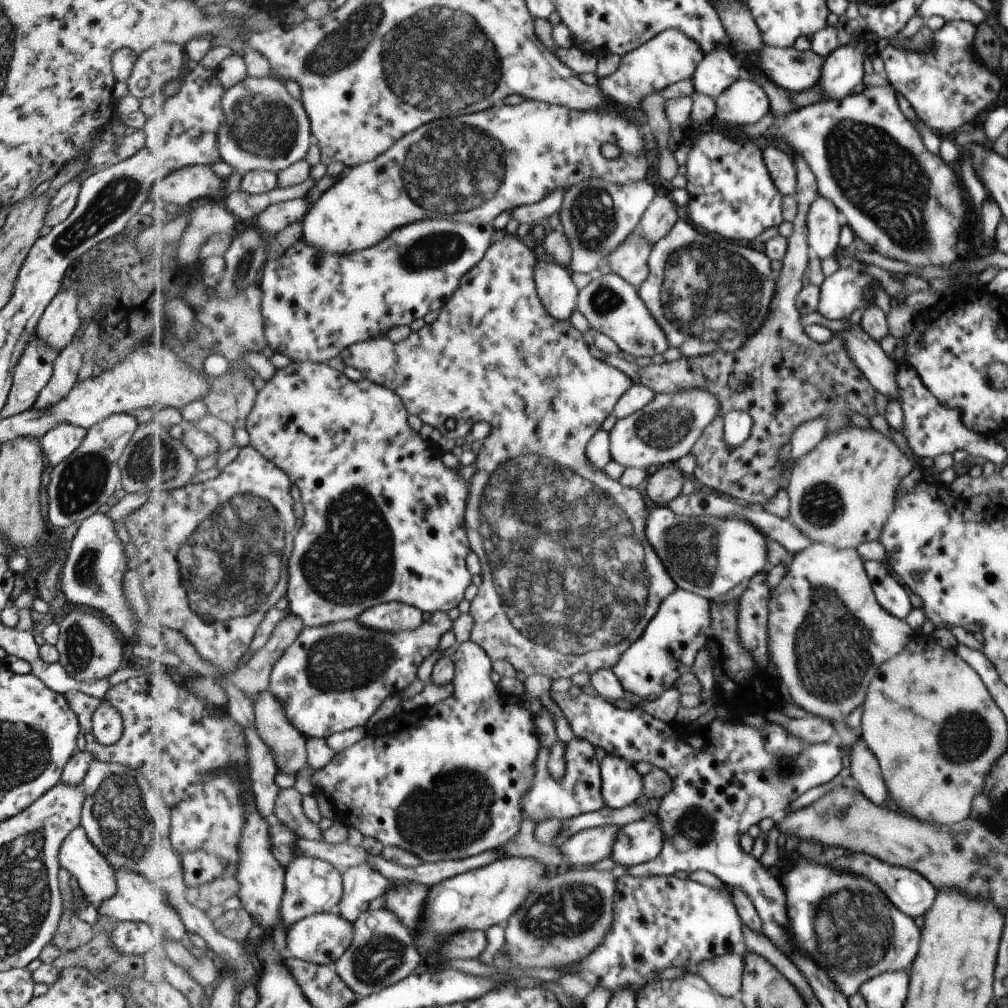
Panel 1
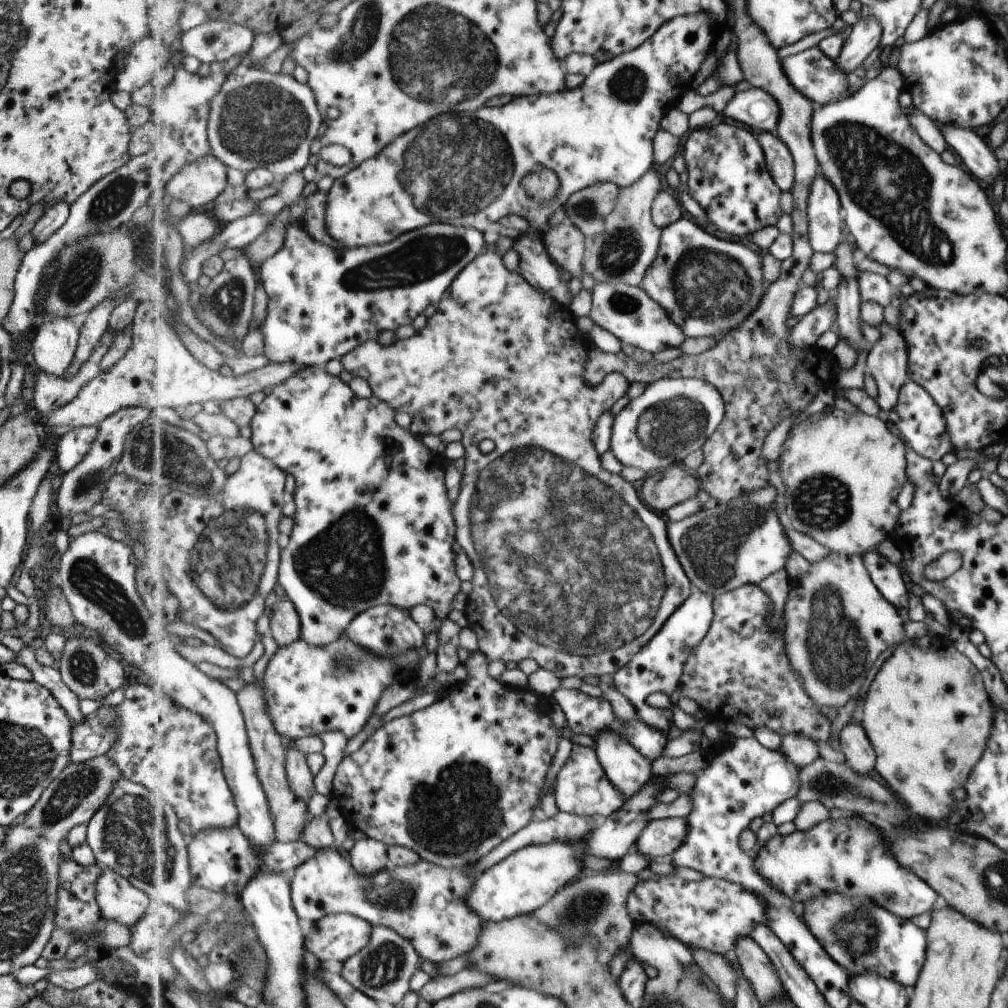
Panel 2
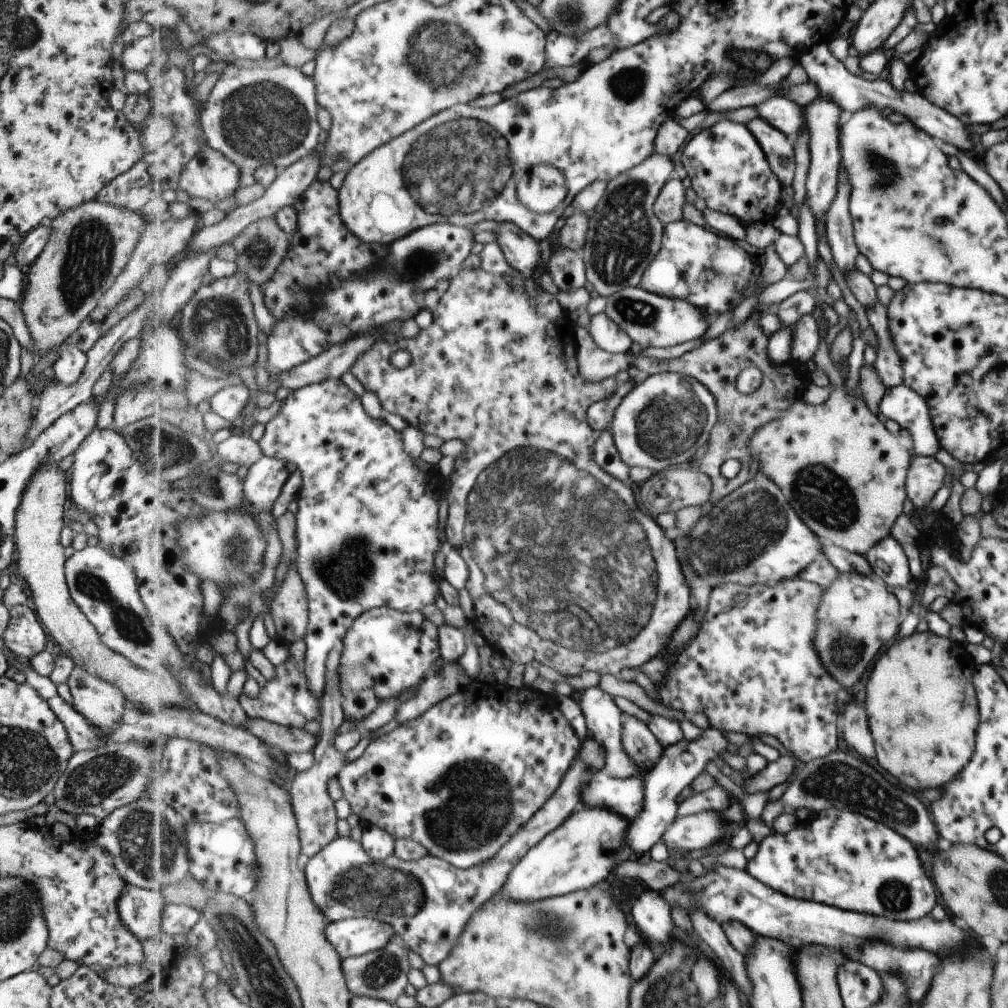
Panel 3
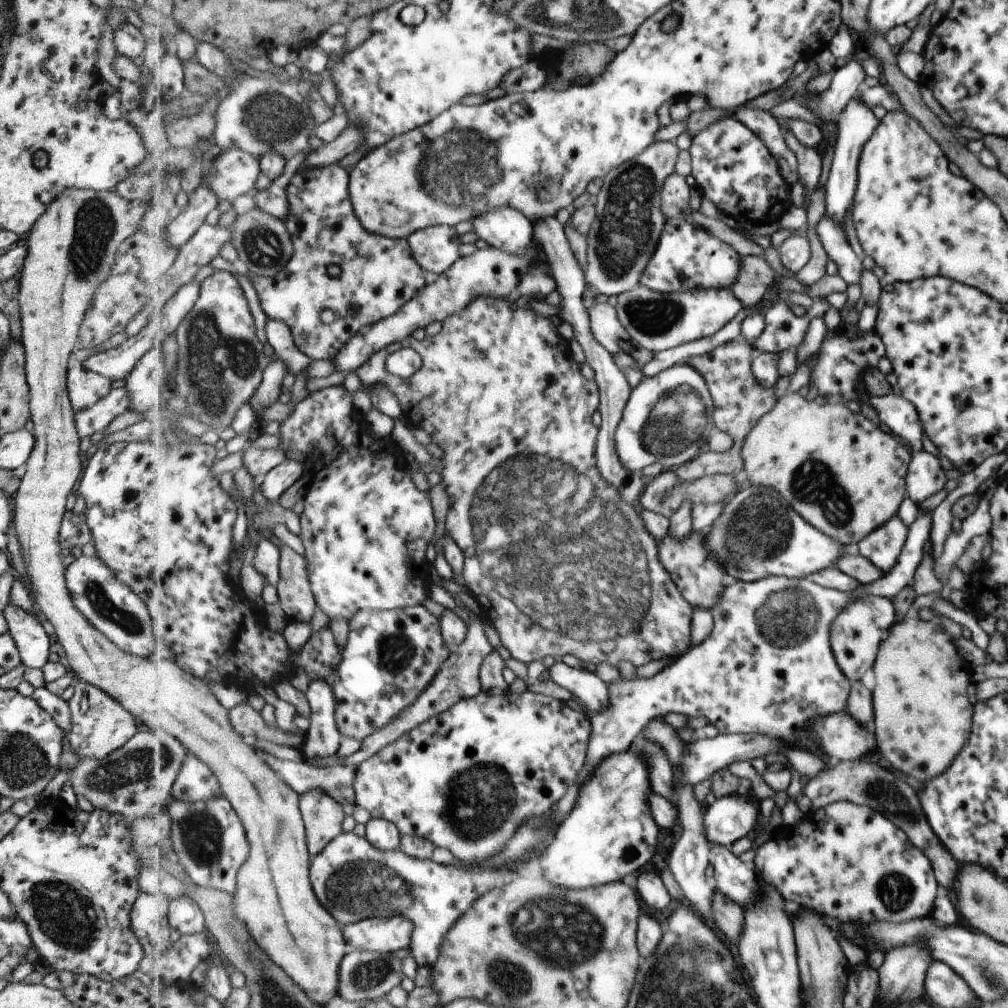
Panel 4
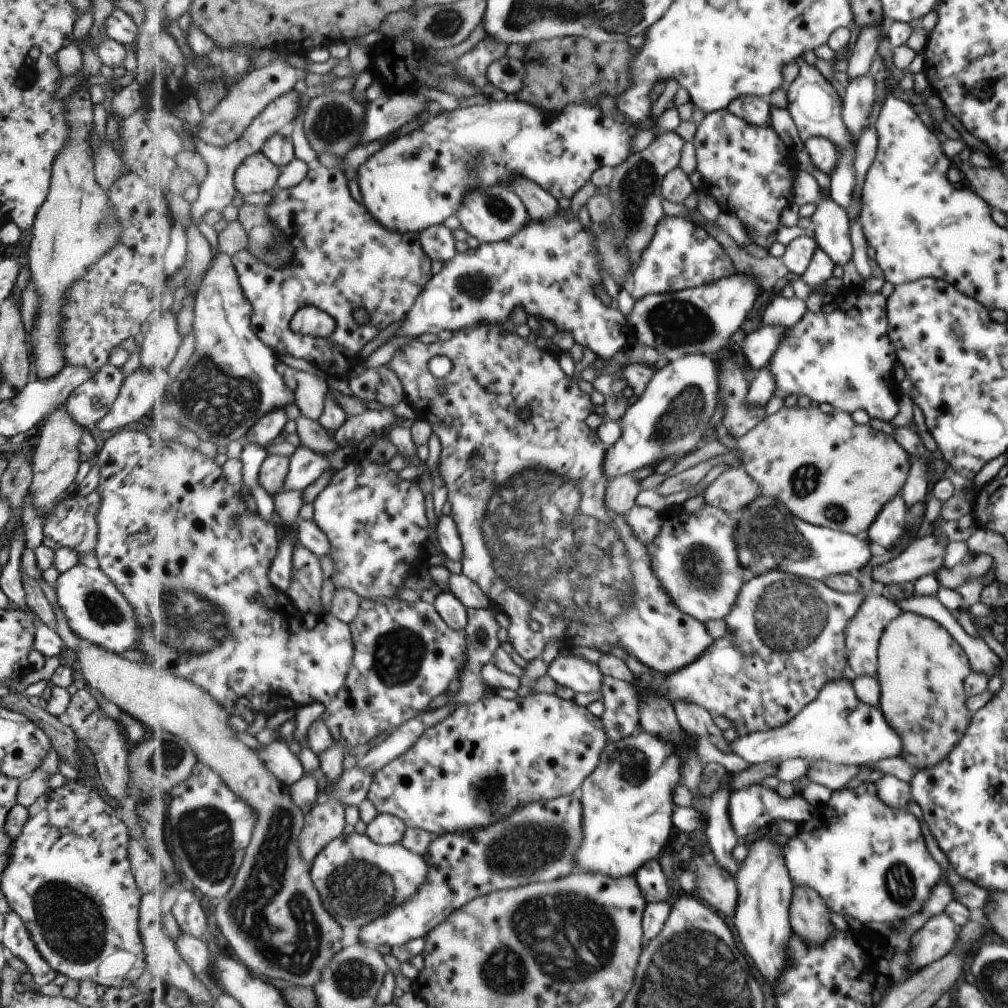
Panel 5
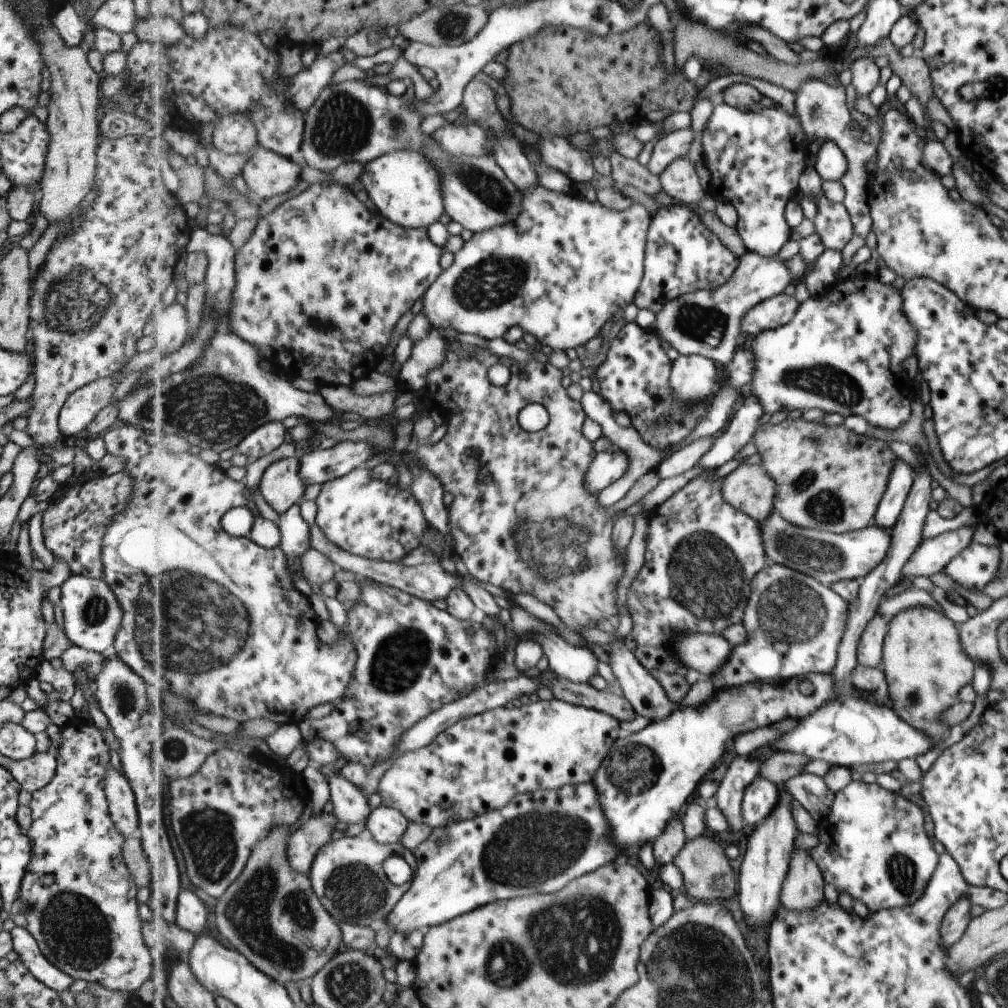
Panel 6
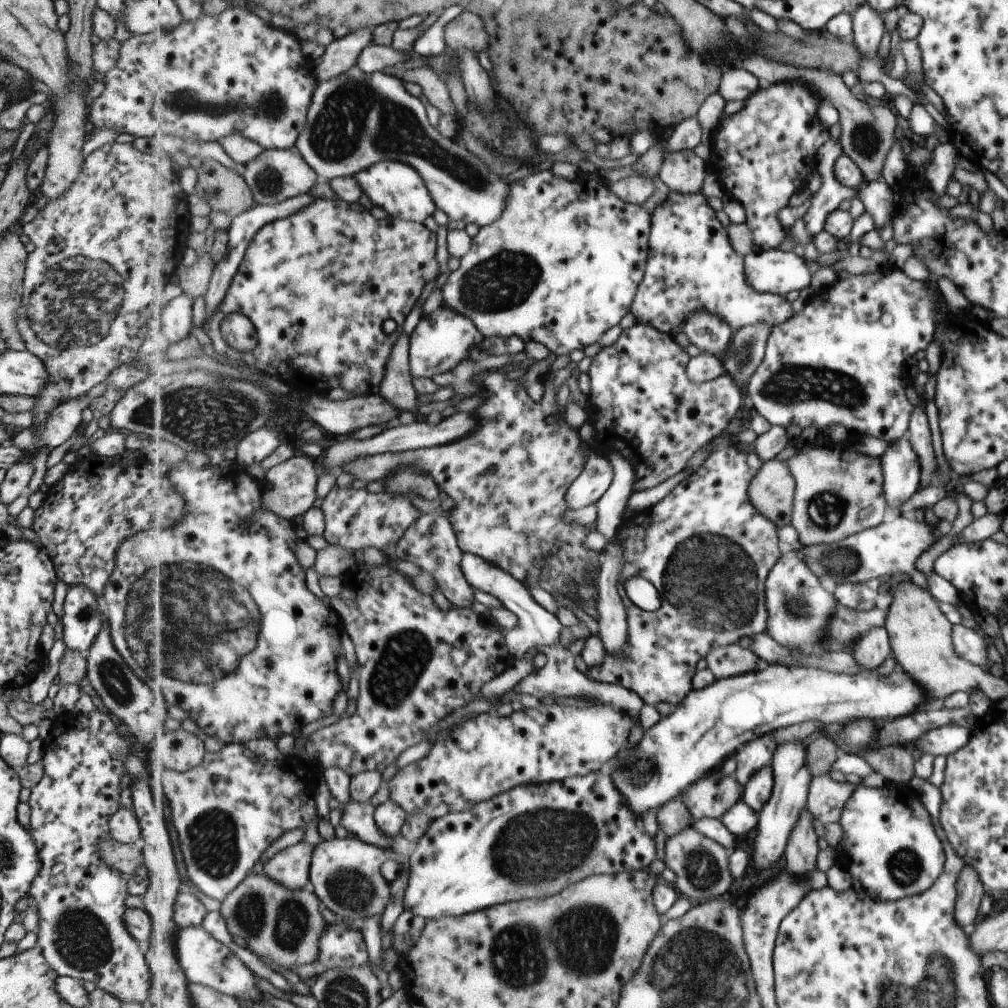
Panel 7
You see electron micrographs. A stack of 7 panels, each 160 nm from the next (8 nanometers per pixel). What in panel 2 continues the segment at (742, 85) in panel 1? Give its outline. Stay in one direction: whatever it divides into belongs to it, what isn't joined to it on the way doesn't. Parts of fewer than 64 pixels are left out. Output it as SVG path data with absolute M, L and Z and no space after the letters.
M753 87L748 91L739 91L727 105L724 114L745 126L778 135L782 112L778 100L771 93Z

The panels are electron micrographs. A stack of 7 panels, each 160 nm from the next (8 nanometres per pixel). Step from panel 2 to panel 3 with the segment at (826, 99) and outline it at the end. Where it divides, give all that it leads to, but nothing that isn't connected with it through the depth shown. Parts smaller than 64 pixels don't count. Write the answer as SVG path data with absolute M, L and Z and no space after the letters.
M819 43L798 61L807 72L809 81L817 85L818 94L828 96L844 112L844 115L871 107L886 110L889 113L897 112L941 143L947 142L947 144L952 144L955 148L971 154L978 149L975 138L967 133L967 128L952 113L930 103L917 90L912 93L903 89L895 90L891 87L886 75L878 76L875 80L864 80L860 75L849 73L843 67L842 61L835 60L831 56L826 46L826 43Z

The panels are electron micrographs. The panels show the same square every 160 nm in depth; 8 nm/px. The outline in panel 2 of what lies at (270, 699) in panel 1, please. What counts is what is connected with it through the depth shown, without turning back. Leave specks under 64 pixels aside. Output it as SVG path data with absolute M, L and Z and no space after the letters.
M286 741L288 753L287 753L287 768L288 781L291 790L297 795L297 798L307 802L312 799L312 796L316 793L315 788L315 775L312 768L307 766L307 760L305 760L305 753L292 748L292 744Z

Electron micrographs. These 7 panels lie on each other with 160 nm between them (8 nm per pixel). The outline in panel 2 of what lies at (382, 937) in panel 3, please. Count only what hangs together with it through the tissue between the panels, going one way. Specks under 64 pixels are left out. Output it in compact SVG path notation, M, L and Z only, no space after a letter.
M330 914L314 924L305 939L307 953L319 962L347 962L371 942L373 924L364 916Z

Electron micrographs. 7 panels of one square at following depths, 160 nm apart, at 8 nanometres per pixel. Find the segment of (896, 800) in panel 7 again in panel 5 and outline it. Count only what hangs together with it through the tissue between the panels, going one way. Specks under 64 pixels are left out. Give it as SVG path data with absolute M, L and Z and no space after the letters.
M863 781L855 788L831 791L829 799L815 810L817 828L809 836L807 832L798 832L784 845L786 863L797 887L814 888L829 912L855 918L862 928L870 921L892 923L907 919L920 910L940 880L942 870L927 852L918 818L909 814L909 808L890 807L877 796L874 783Z

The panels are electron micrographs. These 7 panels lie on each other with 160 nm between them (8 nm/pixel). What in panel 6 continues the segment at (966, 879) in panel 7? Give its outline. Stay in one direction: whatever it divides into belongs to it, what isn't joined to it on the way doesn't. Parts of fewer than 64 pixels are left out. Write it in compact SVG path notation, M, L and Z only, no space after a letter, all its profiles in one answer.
M968 897L957 899L940 924L940 942L946 949L955 944L967 931L968 922L971 920L969 915L970 900Z

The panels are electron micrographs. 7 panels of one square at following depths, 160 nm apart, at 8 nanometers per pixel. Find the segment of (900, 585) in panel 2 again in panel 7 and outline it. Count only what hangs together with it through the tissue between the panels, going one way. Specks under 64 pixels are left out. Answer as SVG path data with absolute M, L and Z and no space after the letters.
M908 438L888 443L878 458L883 472L884 499L889 508L899 508L920 486L920 462Z

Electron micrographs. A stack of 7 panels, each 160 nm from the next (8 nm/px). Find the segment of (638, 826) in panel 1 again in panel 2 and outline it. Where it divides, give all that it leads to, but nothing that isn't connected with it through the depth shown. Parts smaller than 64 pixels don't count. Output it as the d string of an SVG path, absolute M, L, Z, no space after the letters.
M685 817L653 819L638 840L639 851L651 860L670 859L687 840L689 829Z

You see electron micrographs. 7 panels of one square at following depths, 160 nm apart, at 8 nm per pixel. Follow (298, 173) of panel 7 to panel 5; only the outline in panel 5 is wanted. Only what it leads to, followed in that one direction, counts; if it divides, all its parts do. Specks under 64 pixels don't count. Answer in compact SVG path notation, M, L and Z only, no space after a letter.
M265 153L248 156L237 169L235 184L241 194L271 192L278 185L282 168L277 166Z

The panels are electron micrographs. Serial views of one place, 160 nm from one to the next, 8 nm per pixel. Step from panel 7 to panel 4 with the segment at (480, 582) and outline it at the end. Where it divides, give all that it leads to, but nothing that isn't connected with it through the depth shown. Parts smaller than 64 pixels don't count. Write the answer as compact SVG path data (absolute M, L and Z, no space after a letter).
M559 660L549 670L551 679L578 697L591 715L603 714L609 708L609 686L596 673L589 672L584 666L571 668Z

